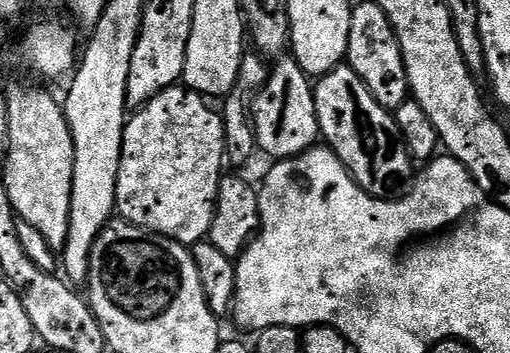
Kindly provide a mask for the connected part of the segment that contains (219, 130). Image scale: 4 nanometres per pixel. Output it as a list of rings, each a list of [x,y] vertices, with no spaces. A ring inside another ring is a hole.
[[[174,86],[163,90],[155,98],[151,98],[142,108],[136,109],[128,117],[121,143],[121,161],[117,175],[117,207],[115,212],[120,219],[139,226],[144,232],[154,232],[156,236],[166,236],[186,246],[202,243],[208,237],[213,215],[217,209],[217,195],[223,175],[221,167],[226,167],[227,164],[225,159],[225,122],[222,113],[220,111],[212,112],[209,109],[209,104],[210,101],[201,94],[192,92],[184,86]]]

